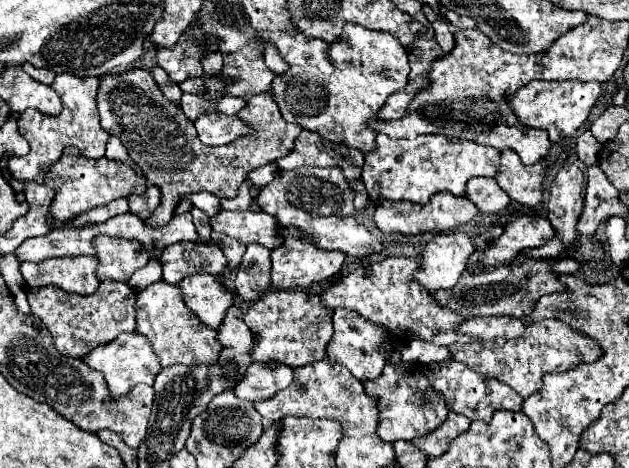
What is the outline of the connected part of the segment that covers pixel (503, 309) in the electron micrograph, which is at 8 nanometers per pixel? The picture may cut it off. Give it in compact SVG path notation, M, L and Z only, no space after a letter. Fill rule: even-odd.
M525 261L525 263L509 263L495 267L493 271L483 271L477 275L463 273L457 285L451 289L451 297L447 307L463 317L491 317L491 315L511 315L521 317L531 311L533 303L547 293L563 291L563 285L551 273L549 261Z

